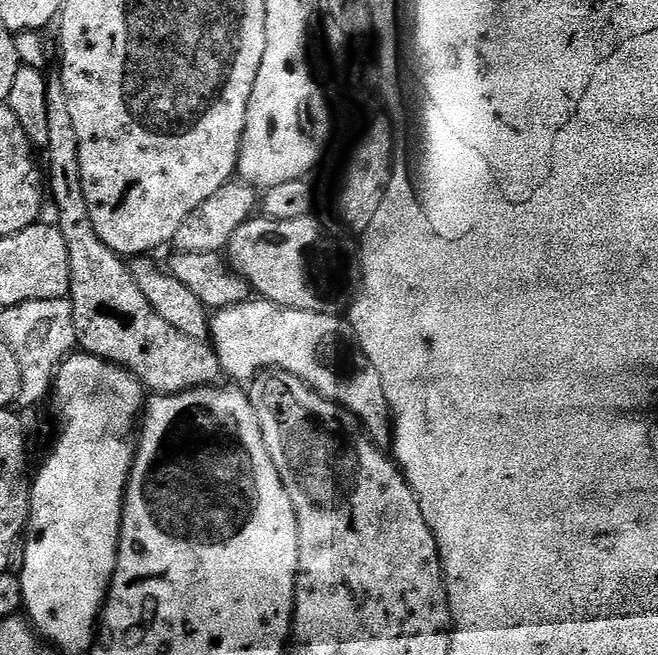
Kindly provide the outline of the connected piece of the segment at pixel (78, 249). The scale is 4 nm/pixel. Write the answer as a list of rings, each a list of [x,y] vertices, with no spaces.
[[[58,78],[47,81],[48,89],[48,176],[46,172],[46,188],[50,200],[56,203],[56,216],[62,238],[66,238],[66,250],[70,254],[70,301],[73,312],[73,326],[76,331],[76,344],[90,356],[100,356],[112,364],[117,364],[127,372],[131,372],[141,381],[145,389],[156,394],[185,392],[188,388],[202,388],[217,383],[222,373],[216,351],[205,341],[190,338],[190,334],[182,334],[182,330],[174,330],[166,318],[158,318],[154,306],[146,302],[146,294],[138,290],[138,282],[134,282],[131,267],[116,255],[110,246],[98,238],[94,230],[94,222],[90,222],[90,210],[86,206],[86,194],[80,181],[78,166],[78,138],[74,134],[74,122],[70,119],[70,110],[66,106],[64,87]]]

